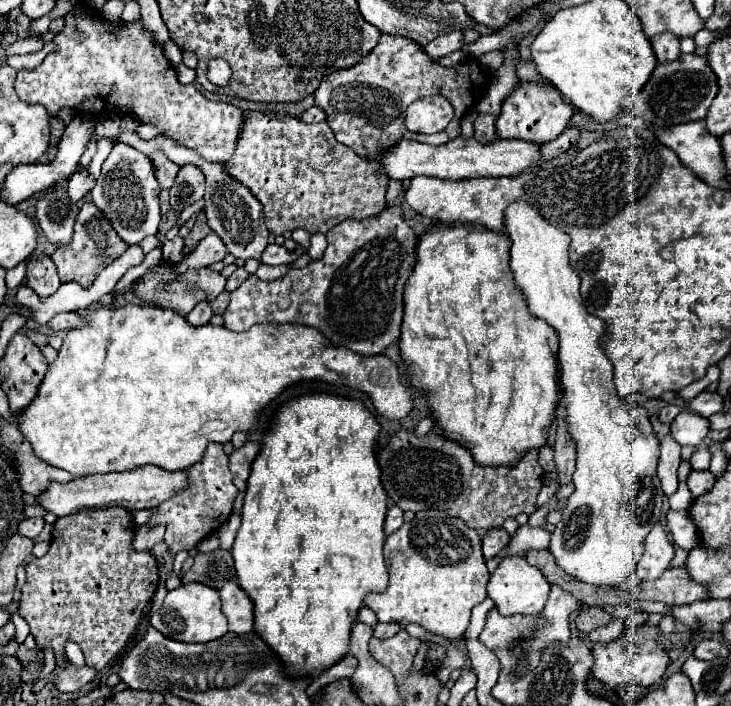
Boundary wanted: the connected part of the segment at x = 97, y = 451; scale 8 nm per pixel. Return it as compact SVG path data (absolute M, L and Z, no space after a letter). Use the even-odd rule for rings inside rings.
M125 305L119 309L95 309L89 311L87 308L76 310L78 314L85 318L85 327L79 329L71 329L65 339L63 339L63 347L59 351L57 361L53 361L49 365L49 371L39 387L37 397L33 399L33 403L17 417L17 425L19 431L27 437L27 441L33 445L35 455L45 461L51 467L59 467L59 469L69 469L71 475L75 477L83 477L83 475L91 475L91 473L109 473L109 471L131 471L137 467L145 467L145 465L157 465L165 471L183 471L189 469L191 465L195 465L203 453L205 447L209 443L221 443L225 445L227 441L231 441L235 431L243 431L243 433L255 433L259 427L259 415L261 411L273 401L277 399L287 387L295 385L295 383L303 383L303 381L323 381L327 385L349 385L351 389L363 391L369 395L371 403L375 405L375 411L379 415L383 415L385 419L403 419L405 415L409 415L409 411L413 409L413 397L409 393L409 389L401 383L399 379L399 369L397 365L385 357L385 355L375 355L375 357L361 357L349 349L343 347L333 347L329 345L329 341L325 339L325 335L319 333L319 329L311 329L305 325L295 325L295 323L259 323L253 325L253 329L249 331L229 331L225 327L217 327L217 325L201 325L201 327L193 327L187 323L187 319L179 313L175 313L173 309L163 309L163 307L153 307L153 305Z

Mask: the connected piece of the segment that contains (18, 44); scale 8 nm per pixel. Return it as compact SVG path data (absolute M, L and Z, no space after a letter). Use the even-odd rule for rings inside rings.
M27 37L19 39L13 45L7 47L7 55L17 55L17 53L35 53L45 47L45 41L41 37Z

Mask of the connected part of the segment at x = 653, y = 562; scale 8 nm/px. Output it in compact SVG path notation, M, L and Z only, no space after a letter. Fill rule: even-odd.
M657 523L645 539L645 555L637 565L639 579L641 581L659 579L661 573L665 573L671 567L673 557L675 557L673 541L671 537L667 537L667 531L663 529L663 525Z

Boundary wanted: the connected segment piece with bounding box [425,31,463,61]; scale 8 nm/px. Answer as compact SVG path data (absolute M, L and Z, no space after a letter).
M453 31L449 35L441 35L435 41L431 41L425 47L425 53L437 61L439 57L445 57L445 55L461 49L461 45L463 45L463 33L461 31Z

